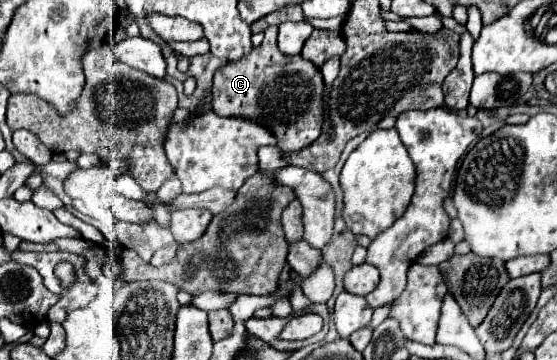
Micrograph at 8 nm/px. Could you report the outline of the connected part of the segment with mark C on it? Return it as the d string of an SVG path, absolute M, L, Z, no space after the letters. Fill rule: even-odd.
M268 27L264 31L264 41L256 47L250 55L242 57L236 63L226 63L214 73L214 87L212 87L212 109L222 117L248 117L256 123L272 129L278 137L278 147L282 153L294 153L304 149L306 145L314 143L322 133L322 89L324 81L320 71L314 63L306 61L304 57L286 57L280 53L276 45L278 27Z

